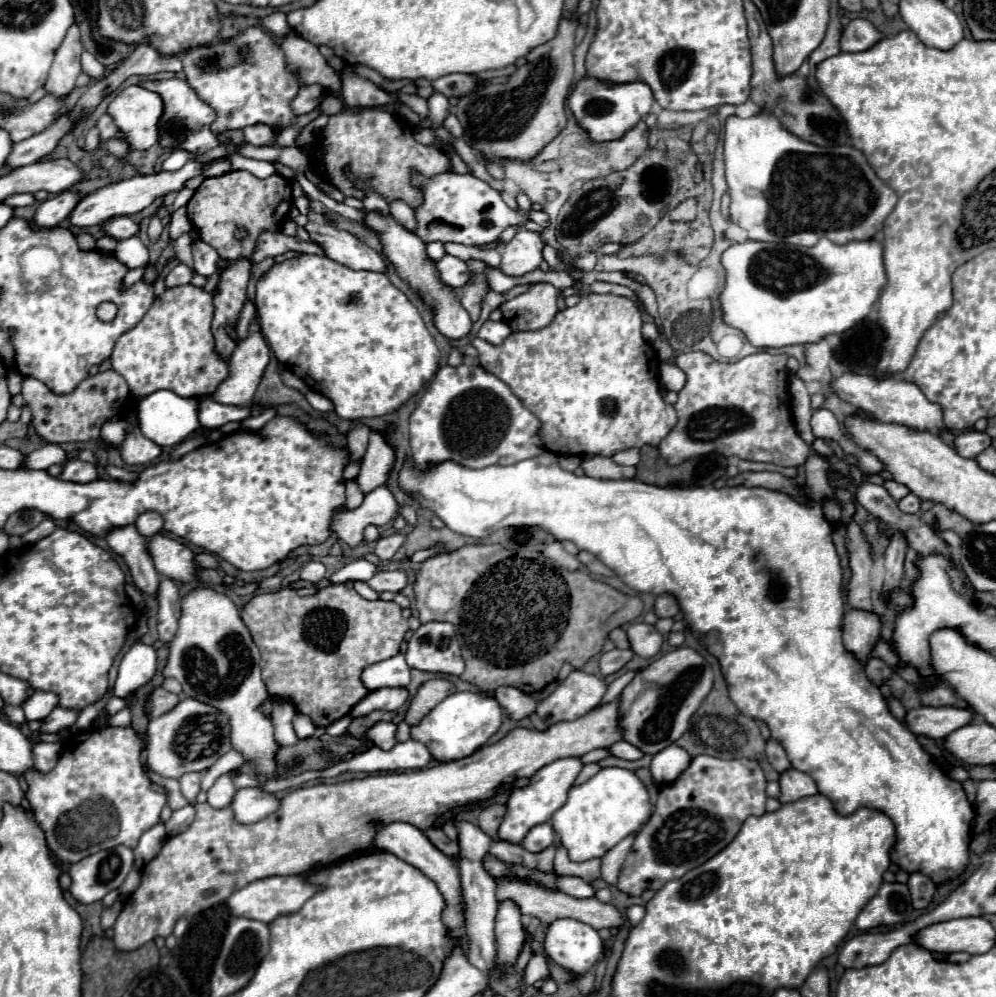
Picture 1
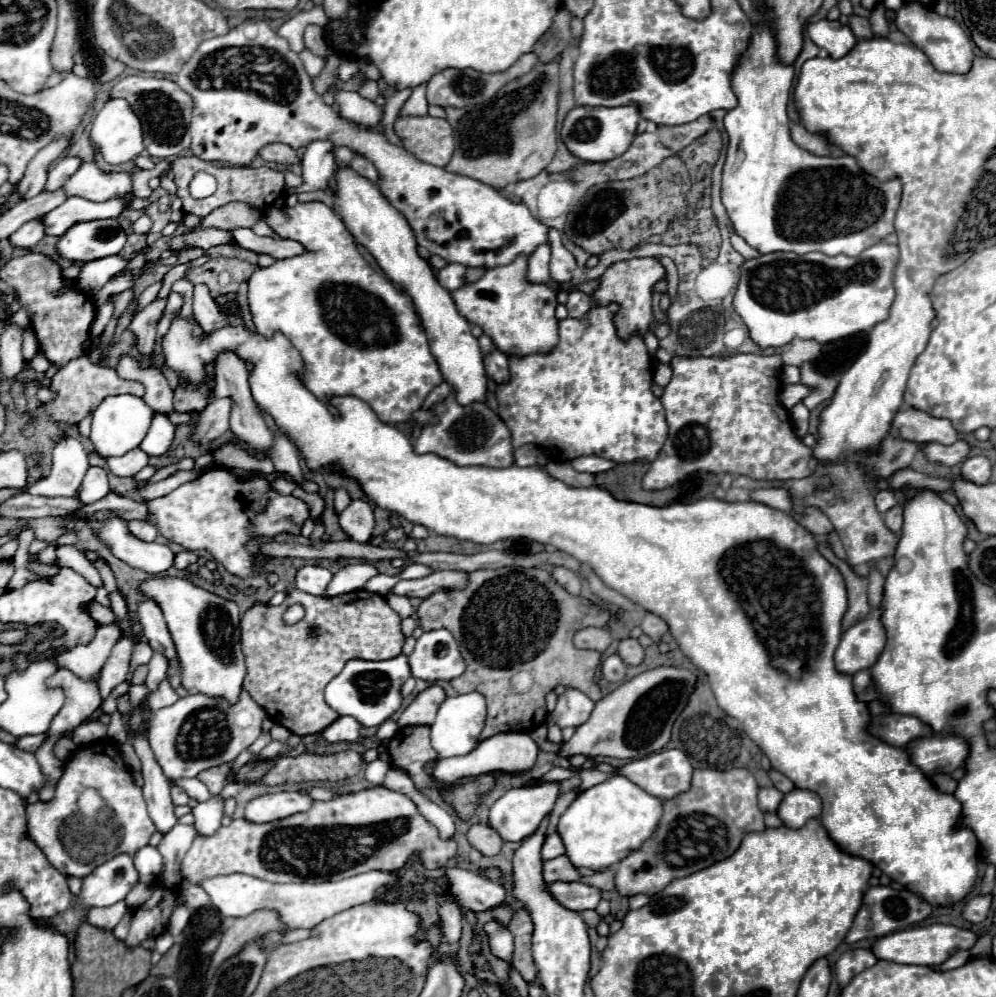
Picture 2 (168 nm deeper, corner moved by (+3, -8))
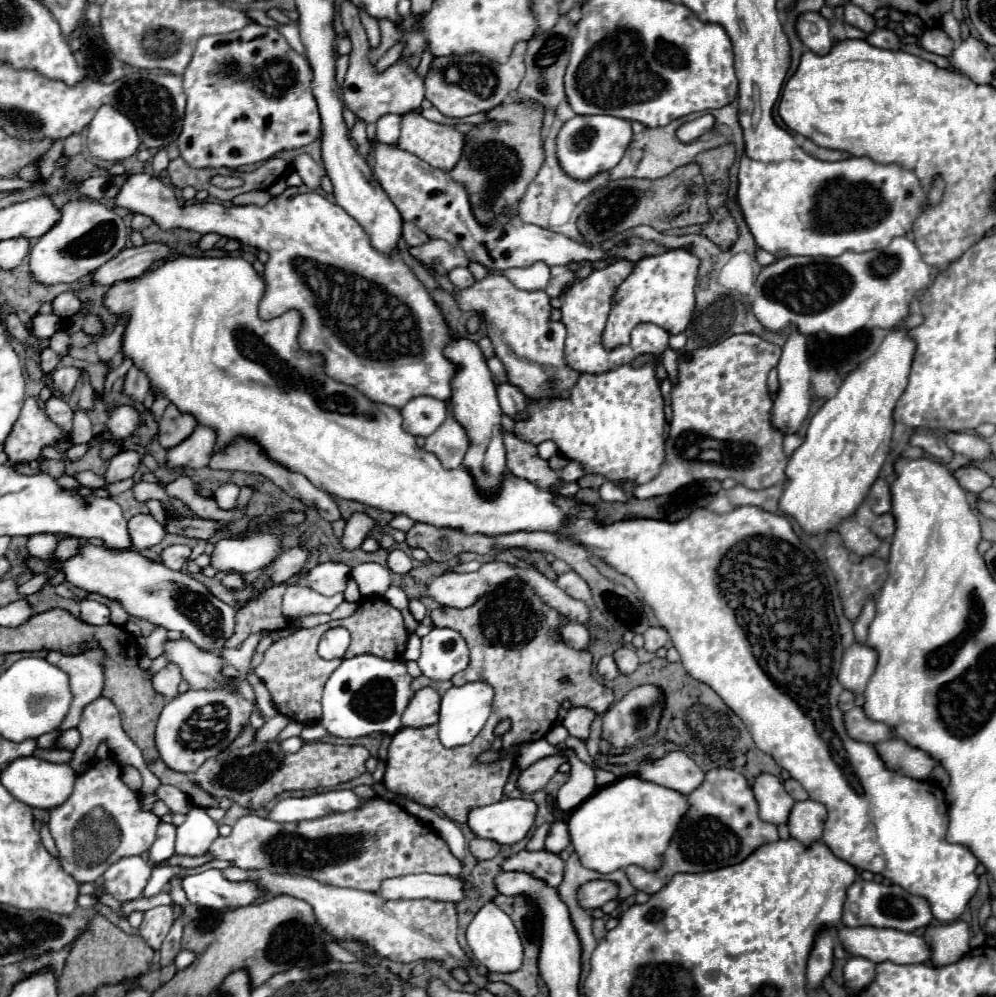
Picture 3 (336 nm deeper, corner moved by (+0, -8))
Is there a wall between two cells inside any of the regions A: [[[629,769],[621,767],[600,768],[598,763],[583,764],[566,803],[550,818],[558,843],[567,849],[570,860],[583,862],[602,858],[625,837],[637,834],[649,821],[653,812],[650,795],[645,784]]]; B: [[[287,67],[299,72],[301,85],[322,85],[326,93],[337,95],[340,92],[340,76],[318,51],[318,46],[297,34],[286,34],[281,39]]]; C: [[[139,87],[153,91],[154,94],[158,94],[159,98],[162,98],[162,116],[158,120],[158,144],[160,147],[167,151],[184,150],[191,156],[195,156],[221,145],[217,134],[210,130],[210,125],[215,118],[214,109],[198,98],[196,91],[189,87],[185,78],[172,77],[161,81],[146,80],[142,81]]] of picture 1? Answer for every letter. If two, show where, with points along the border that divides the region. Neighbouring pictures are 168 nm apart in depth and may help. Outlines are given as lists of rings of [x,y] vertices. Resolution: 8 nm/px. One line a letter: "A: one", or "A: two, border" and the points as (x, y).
A: two, border (600, 770), (584, 782), (573, 786)
B: one
C: one

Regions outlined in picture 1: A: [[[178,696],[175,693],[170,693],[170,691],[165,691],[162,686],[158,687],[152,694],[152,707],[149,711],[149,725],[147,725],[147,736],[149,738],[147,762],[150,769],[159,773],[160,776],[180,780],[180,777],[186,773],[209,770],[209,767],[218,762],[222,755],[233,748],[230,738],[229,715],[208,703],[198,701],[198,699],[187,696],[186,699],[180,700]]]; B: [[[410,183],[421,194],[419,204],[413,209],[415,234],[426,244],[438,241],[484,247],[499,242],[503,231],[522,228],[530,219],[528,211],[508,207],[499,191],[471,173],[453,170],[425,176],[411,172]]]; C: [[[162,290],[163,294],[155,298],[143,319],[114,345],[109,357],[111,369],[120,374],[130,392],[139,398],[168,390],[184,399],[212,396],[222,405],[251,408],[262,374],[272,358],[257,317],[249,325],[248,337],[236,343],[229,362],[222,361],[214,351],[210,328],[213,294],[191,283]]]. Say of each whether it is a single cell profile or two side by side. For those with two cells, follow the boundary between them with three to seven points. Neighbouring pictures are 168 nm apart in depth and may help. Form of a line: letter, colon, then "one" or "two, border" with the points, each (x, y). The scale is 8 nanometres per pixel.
A: two, border (179, 699), (169, 710), (149, 718)
B: one
C: two, border (228, 362), (227, 374), (211, 393), (212, 395)

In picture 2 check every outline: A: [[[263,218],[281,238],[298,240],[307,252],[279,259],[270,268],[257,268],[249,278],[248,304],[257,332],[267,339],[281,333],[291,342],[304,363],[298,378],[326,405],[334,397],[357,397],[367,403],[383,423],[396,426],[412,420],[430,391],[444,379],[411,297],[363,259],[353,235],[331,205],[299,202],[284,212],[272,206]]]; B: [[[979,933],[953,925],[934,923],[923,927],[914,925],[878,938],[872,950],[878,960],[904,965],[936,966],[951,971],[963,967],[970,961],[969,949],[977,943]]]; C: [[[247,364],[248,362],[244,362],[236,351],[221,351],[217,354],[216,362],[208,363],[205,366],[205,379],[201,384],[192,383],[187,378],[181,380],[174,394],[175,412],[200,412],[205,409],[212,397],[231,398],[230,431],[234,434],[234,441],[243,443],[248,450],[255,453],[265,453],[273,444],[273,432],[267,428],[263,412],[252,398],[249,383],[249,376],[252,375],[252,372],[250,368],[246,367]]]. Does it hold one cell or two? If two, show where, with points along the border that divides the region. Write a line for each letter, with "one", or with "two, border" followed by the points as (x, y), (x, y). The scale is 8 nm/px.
A: one
B: two, border (968, 952), (966, 950), (957, 950), (940, 965)
C: two, border (214, 363), (214, 380), (213, 396)

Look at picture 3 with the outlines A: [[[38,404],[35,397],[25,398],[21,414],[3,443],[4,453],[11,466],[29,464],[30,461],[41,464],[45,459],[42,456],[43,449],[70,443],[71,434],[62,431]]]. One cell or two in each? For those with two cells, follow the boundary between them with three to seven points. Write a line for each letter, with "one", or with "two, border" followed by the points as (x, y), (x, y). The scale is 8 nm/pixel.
A: one

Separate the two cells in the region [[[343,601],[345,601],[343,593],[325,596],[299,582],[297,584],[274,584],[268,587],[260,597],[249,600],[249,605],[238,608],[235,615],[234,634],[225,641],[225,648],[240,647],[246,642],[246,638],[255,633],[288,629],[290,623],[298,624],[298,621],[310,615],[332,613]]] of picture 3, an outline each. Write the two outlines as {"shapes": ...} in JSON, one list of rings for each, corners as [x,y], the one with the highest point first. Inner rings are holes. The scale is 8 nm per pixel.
{"shapes":[[[[301,583],[288,584],[281,603],[282,614],[290,623],[310,615],[332,613],[344,600],[343,593],[325,596]]],[[[287,583],[273,585],[249,605],[238,608],[235,615],[234,634],[225,641],[225,648],[240,647],[246,638],[255,633],[273,632],[290,628],[290,622],[282,614],[281,603]]]]}

